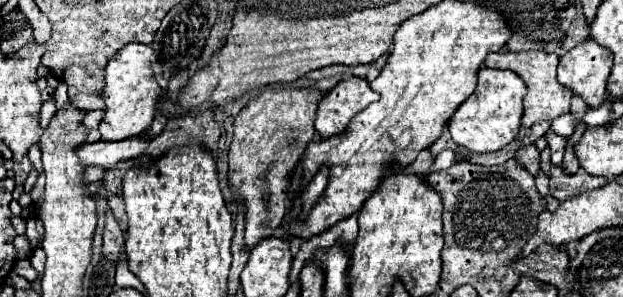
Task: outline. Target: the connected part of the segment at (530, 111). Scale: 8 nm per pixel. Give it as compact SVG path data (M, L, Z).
M501 51L501 53L487 55L487 59L483 61L485 67L509 69L509 71L517 73L523 79L523 83L527 85L527 95L523 99L525 113L523 113L523 119L521 119L521 123L525 127L529 127L537 121L543 121L543 119L557 119L557 117L569 113L571 93L567 93L567 89L563 85L559 85L557 77L555 77L557 63L559 63L559 57L555 53L547 53L547 51L521 51L521 53Z

